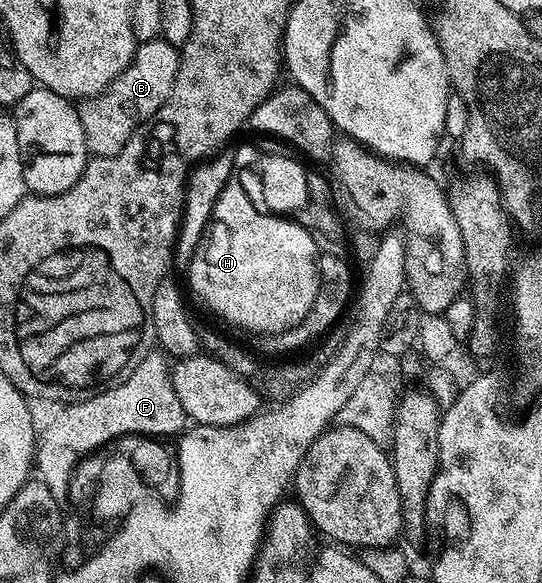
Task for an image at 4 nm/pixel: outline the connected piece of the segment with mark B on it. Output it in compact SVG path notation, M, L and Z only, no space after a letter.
M162 39L138 42L129 67L125 67L125 71L113 79L111 86L95 97L85 97L78 102L87 152L92 158L115 157L119 154L135 130L140 125L146 125L171 98L179 70L179 54L176 46Z

